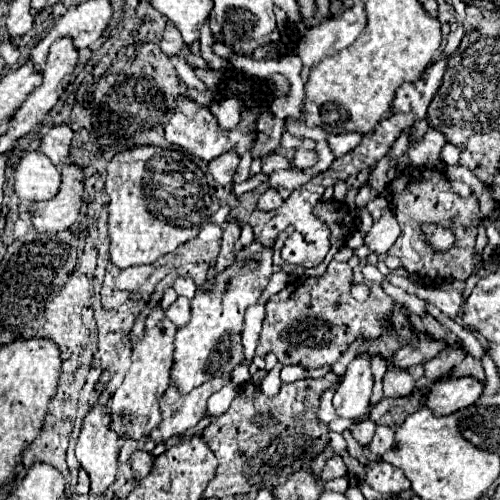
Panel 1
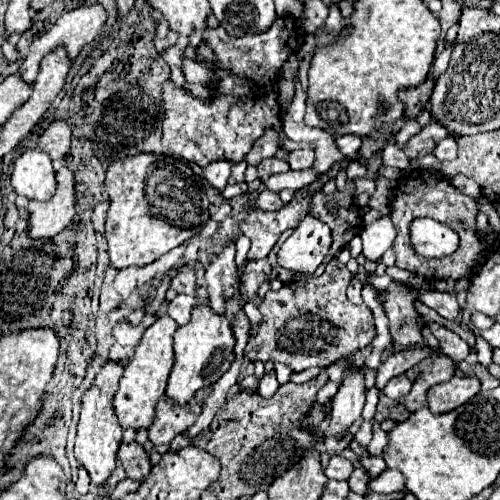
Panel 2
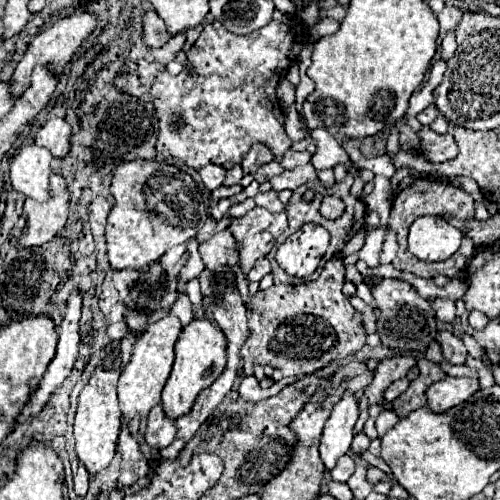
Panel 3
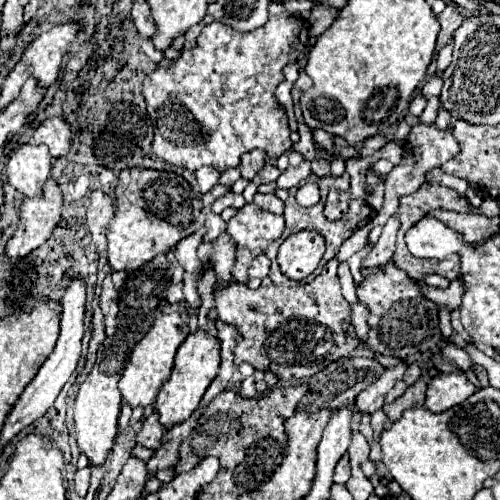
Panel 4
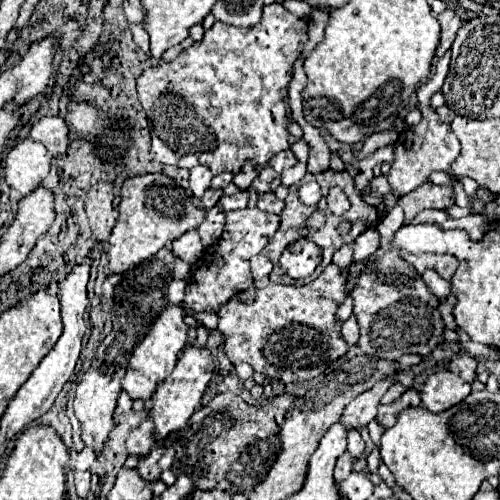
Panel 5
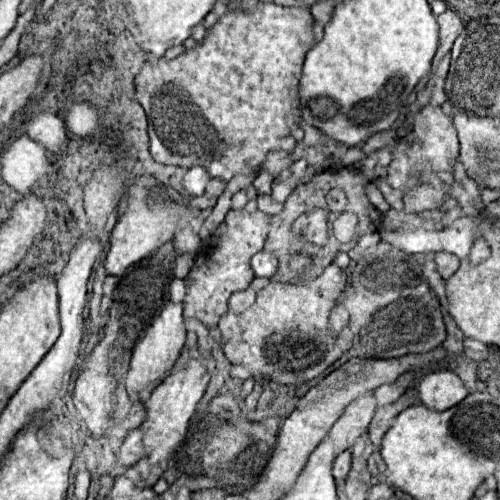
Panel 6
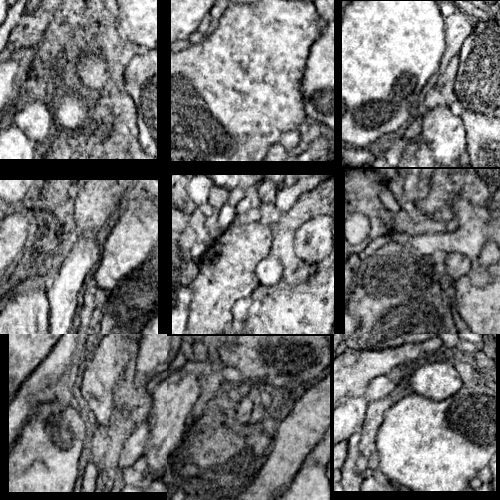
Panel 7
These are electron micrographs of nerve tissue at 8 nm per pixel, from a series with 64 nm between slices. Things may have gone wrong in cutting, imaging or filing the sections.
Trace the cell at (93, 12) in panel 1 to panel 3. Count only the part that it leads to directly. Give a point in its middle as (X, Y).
(57, 46)

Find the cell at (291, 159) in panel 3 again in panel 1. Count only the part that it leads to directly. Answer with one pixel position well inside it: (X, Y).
(304, 158)

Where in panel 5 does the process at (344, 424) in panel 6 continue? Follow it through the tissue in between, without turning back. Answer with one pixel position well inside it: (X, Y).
(360, 412)

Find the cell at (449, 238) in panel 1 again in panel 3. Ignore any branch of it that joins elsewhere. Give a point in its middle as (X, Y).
(430, 239)

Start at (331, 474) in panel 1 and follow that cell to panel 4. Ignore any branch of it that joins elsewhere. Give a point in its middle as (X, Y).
(342, 474)

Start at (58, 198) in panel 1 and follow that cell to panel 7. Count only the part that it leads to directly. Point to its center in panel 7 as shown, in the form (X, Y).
(4, 247)

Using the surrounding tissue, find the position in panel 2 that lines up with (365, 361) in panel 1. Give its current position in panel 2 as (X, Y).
(365, 361)

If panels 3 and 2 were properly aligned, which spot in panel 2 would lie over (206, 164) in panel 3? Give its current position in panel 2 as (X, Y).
(206, 164)

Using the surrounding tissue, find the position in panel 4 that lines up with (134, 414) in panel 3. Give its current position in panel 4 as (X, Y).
(134, 414)

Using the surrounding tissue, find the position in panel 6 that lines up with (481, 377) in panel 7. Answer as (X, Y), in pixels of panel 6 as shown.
(485, 386)

